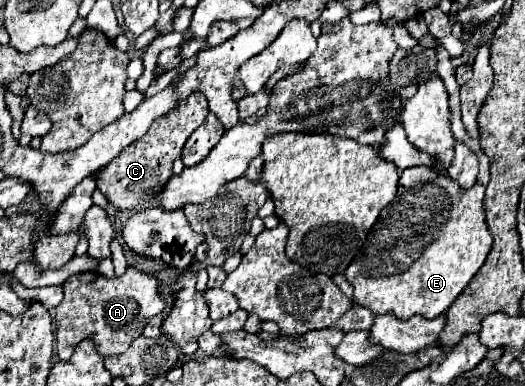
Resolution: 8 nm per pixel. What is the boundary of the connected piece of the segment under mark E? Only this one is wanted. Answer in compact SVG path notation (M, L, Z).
M442 46L436 50L440 58L438 72L449 95L451 130L456 140L464 142L477 155L478 180L472 188L462 188L446 174L432 174L428 166L414 166L400 172L394 202L378 216L362 250L344 272L346 280L354 284L352 300L356 304L366 306L376 314L392 312L402 320L416 314L424 318L436 318L442 314L468 286L492 248L492 236L486 228L482 210L484 190L490 180L490 164L480 150L479 139L470 138L460 122L460 86L454 80L450 54Z

